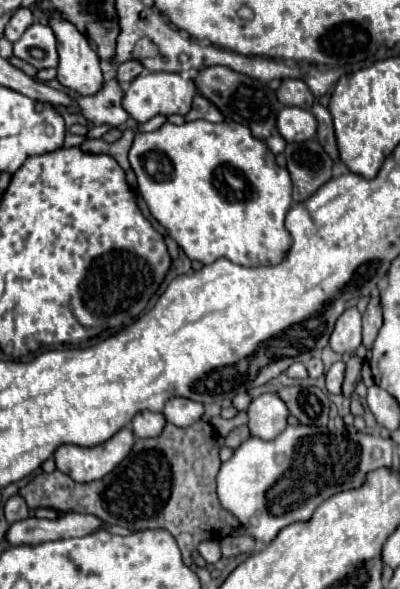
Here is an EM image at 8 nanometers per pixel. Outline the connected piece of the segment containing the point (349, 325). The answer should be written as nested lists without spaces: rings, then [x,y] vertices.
[[[348,308],[334,326],[330,348],[340,354],[352,354],[362,342],[362,314],[358,308]]]

